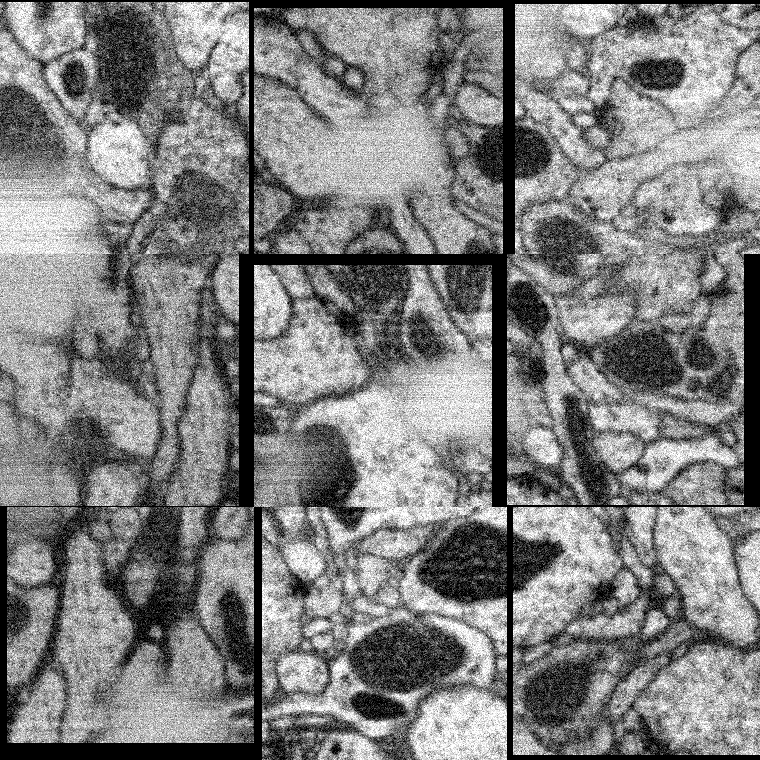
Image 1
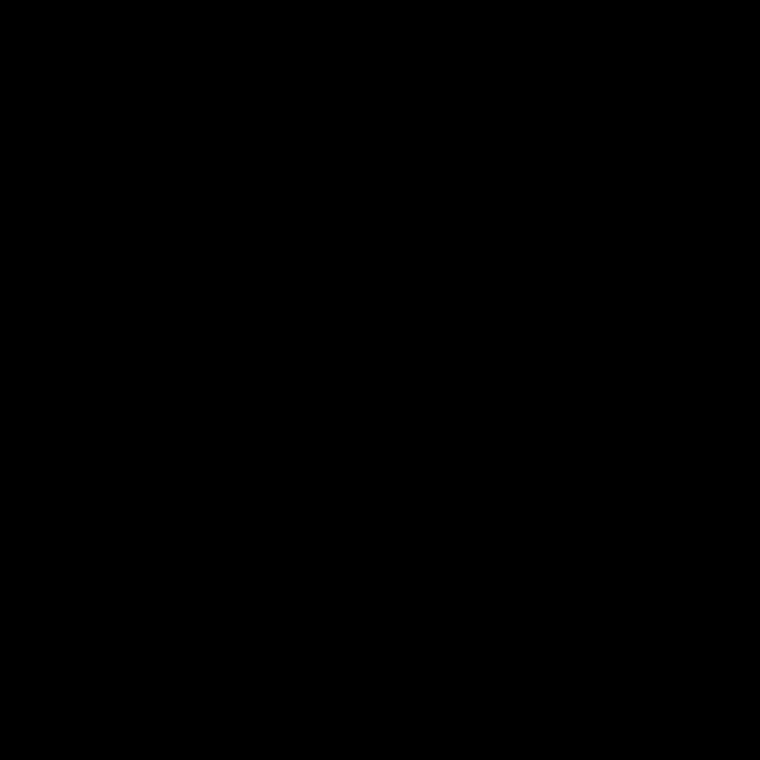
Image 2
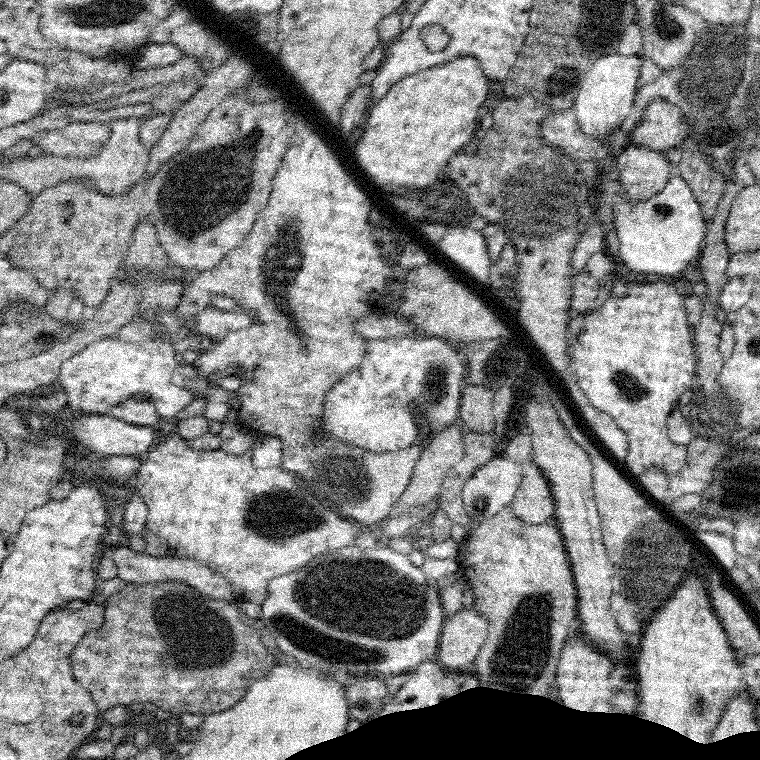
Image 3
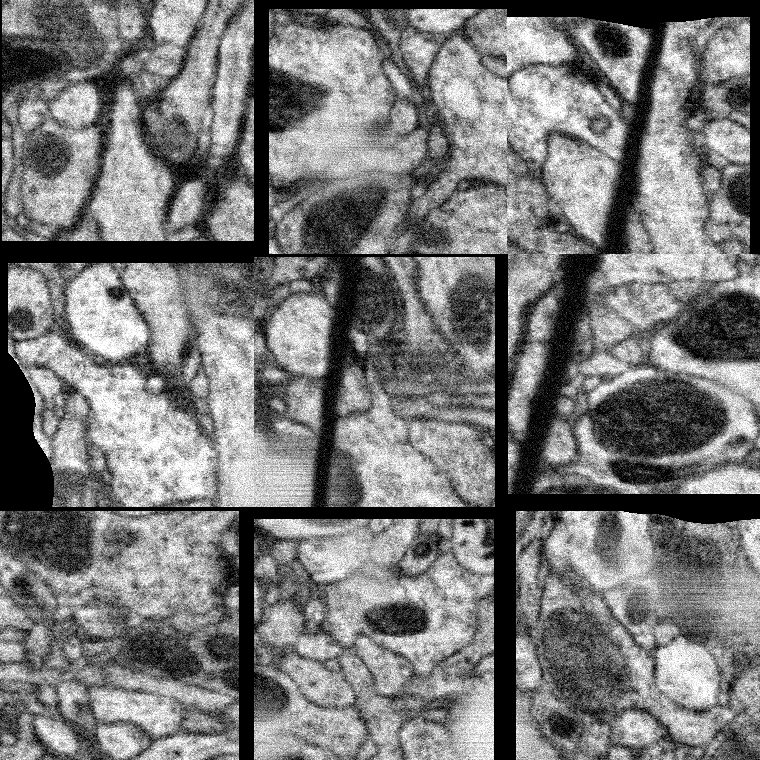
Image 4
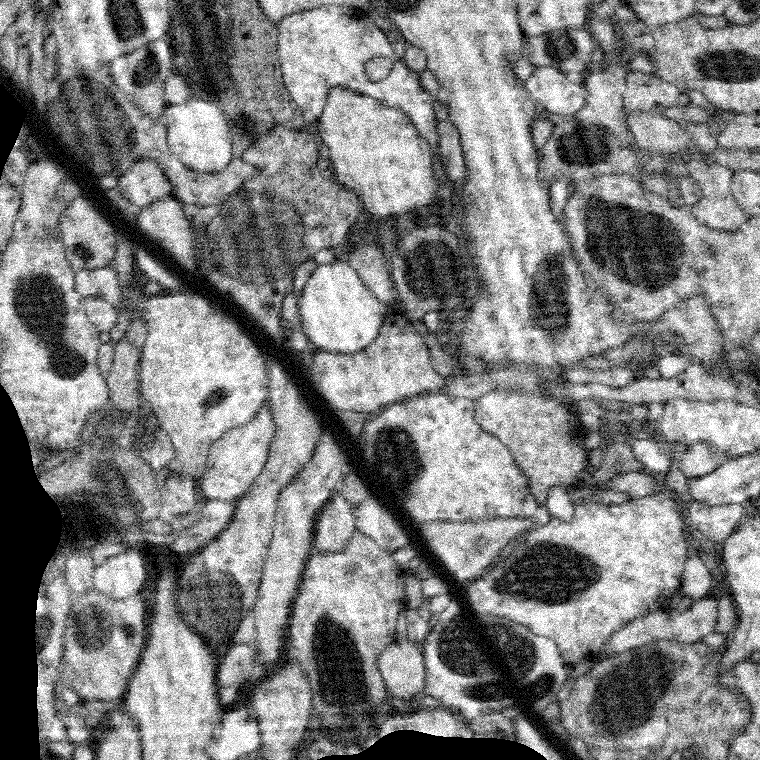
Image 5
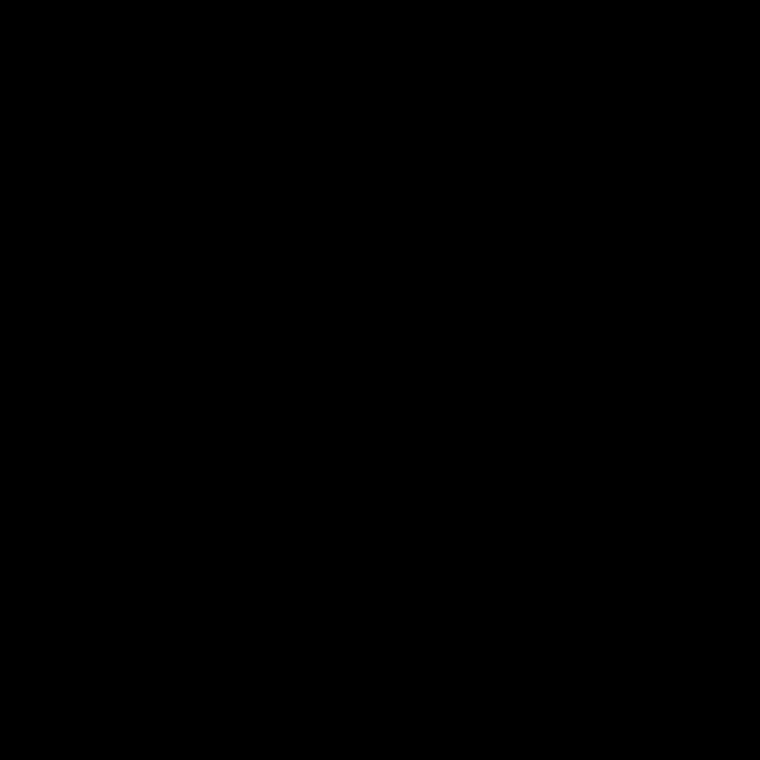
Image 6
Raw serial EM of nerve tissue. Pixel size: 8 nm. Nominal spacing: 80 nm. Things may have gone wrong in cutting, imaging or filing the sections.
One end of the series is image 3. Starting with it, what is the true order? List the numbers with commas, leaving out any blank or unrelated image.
3, 5, 4, 1

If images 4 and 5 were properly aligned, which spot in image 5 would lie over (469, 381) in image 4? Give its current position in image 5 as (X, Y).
(543, 354)

